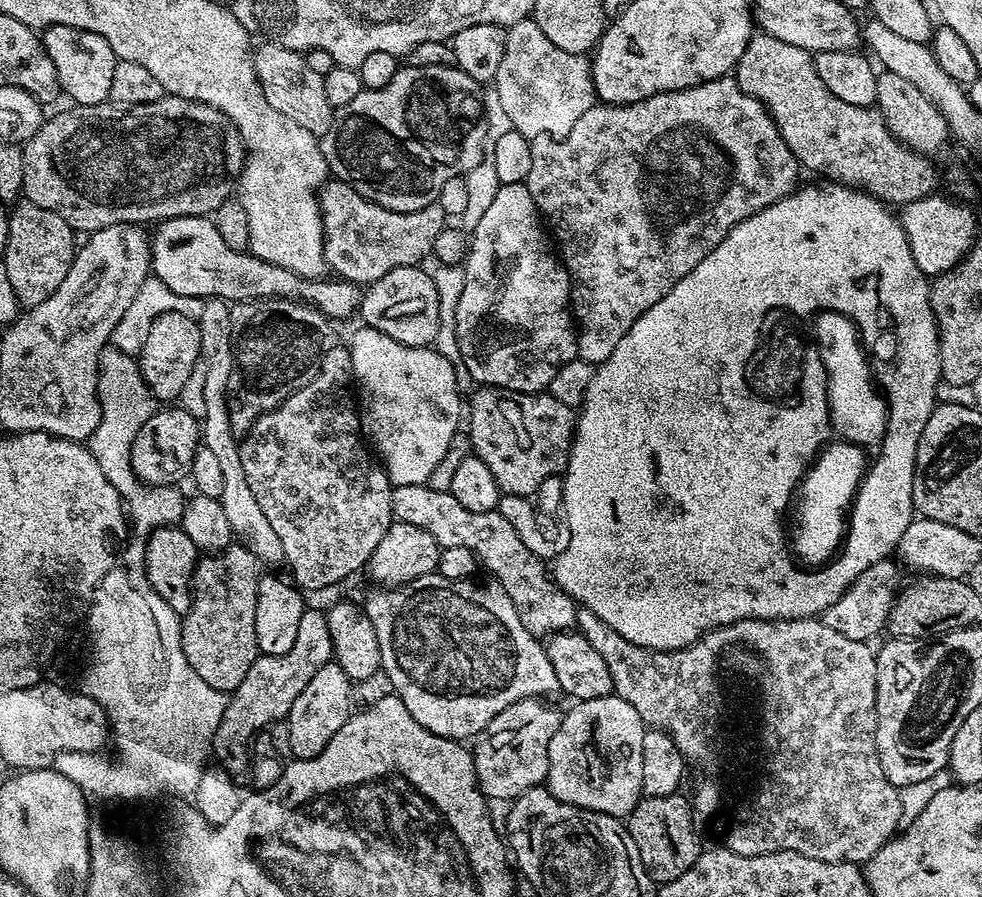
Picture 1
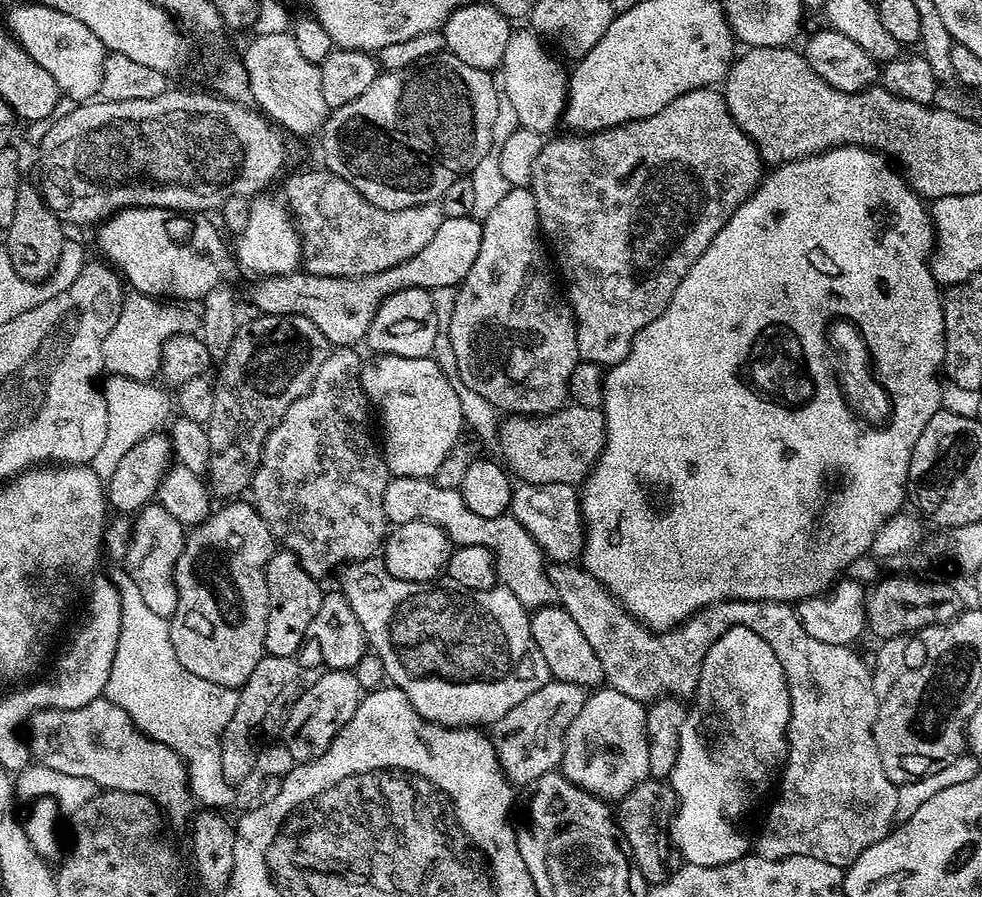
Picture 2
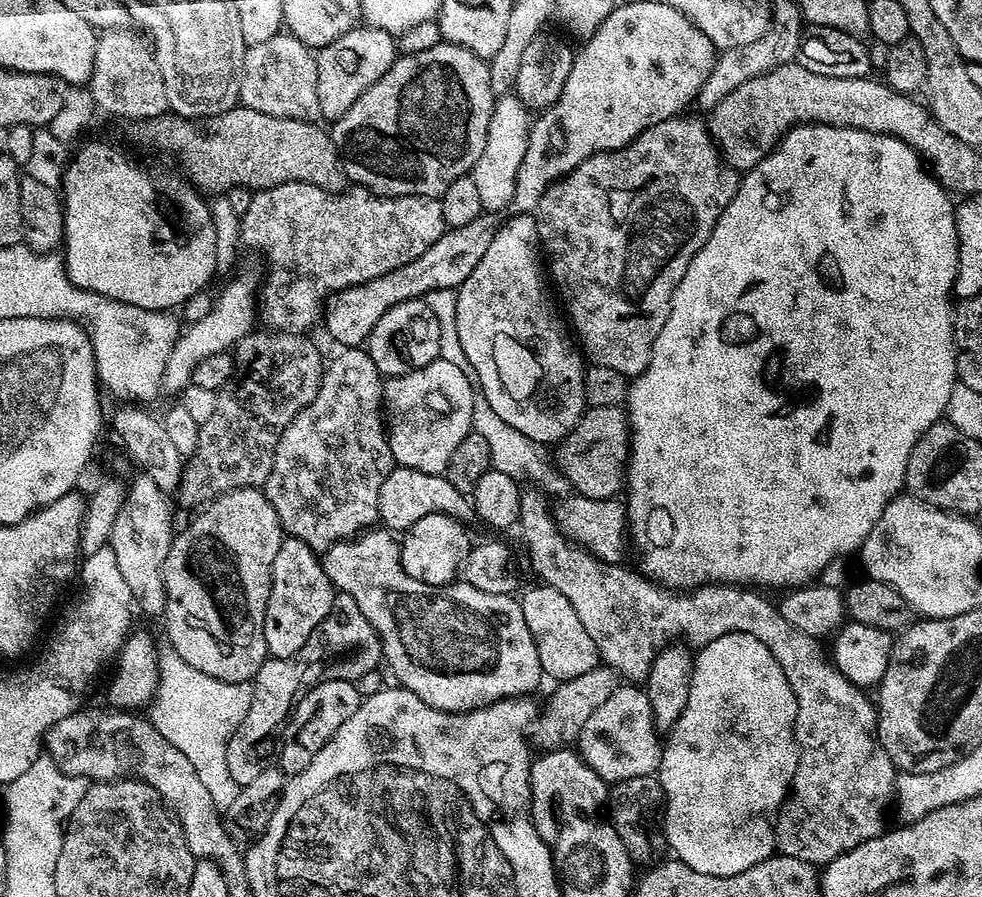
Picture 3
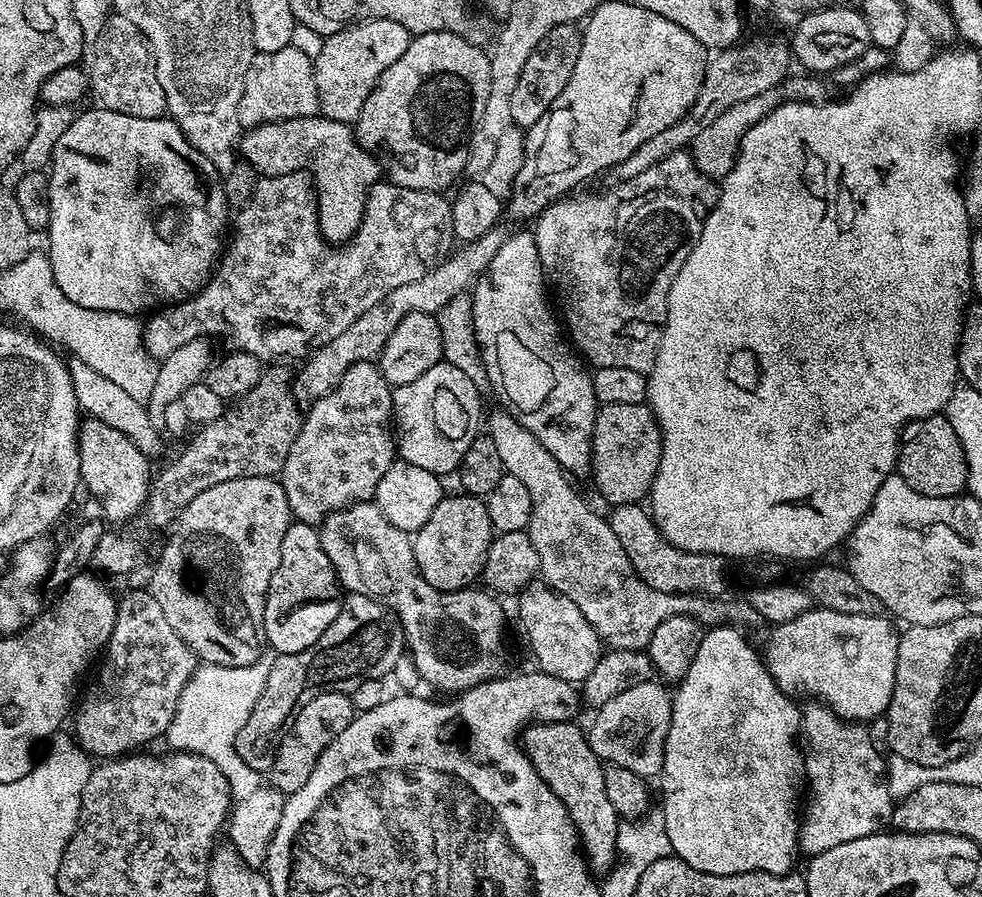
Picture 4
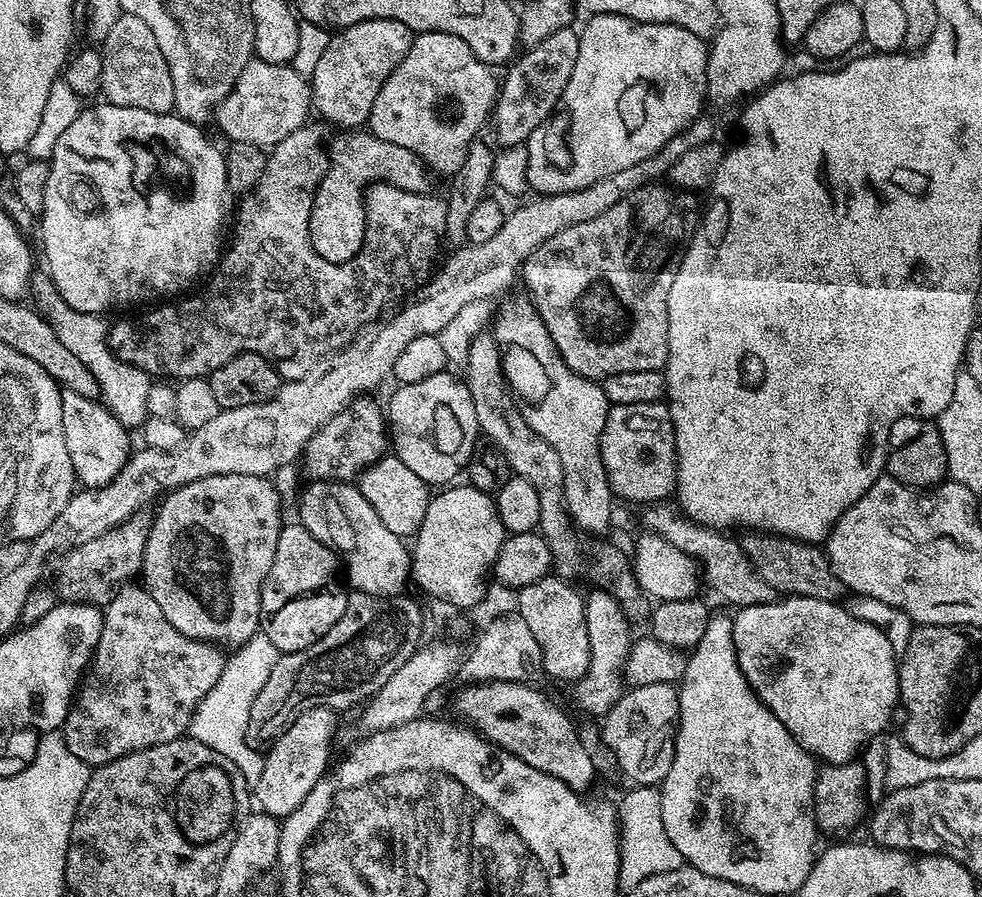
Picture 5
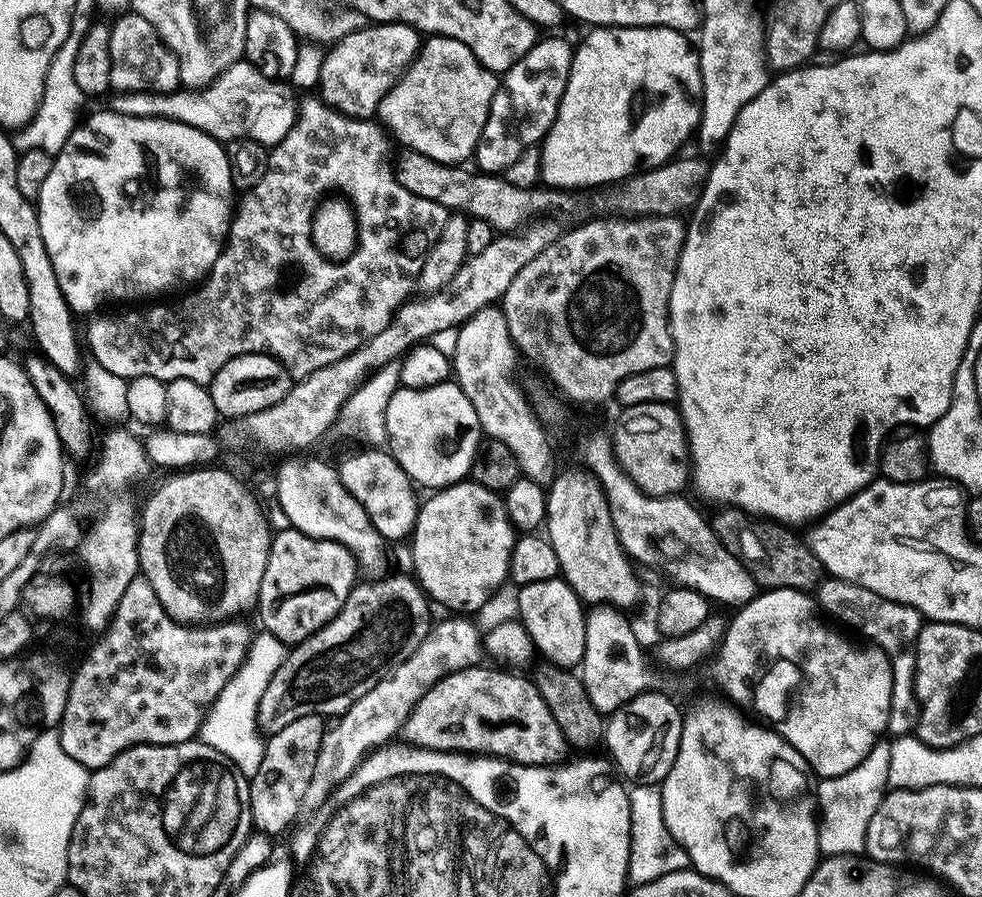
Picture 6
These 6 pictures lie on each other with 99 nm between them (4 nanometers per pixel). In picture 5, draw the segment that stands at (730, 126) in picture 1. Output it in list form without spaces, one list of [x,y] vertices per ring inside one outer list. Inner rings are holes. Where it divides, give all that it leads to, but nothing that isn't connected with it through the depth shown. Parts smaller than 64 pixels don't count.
[[[655,182],[646,185],[644,188],[634,190],[634,194],[630,194],[626,198],[622,198],[622,202],[618,202],[614,206],[610,206],[610,210],[606,210],[606,214],[598,214],[598,218],[590,218],[590,222],[578,222],[578,226],[566,226],[566,230],[562,230],[558,234],[554,234],[552,238],[546,242],[542,242],[538,246],[538,250],[534,250],[534,254],[525,262],[522,269],[522,280],[524,276],[524,288],[527,299],[531,300],[532,307],[536,309],[537,316],[540,316],[542,322],[546,326],[546,330],[550,334],[550,338],[554,342],[554,346],[558,350],[558,354],[562,358],[562,362],[574,370],[574,374],[578,374],[586,380],[594,380],[603,382],[610,374],[626,374],[626,370],[654,370],[661,371],[665,362],[668,361],[668,295],[670,294],[670,286],[674,286],[674,274],[678,274],[678,266],[684,257],[684,251],[688,249],[688,243],[692,240],[692,235],[695,234],[698,227],[698,208],[696,212],[696,199],[693,193],[685,192],[683,190],[673,191],[671,187],[663,188],[663,183]]]

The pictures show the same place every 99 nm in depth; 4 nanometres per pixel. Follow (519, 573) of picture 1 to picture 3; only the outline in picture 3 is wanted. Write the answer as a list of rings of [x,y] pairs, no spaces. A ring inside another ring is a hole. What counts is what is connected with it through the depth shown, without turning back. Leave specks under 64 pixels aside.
[[[399,466],[382,482],[382,490],[378,490],[379,523],[396,534],[407,532],[418,518],[426,518],[426,514],[445,512],[455,520],[468,522],[473,519],[471,499],[465,493],[454,490],[450,486],[447,475],[422,474],[422,470],[410,470]]]

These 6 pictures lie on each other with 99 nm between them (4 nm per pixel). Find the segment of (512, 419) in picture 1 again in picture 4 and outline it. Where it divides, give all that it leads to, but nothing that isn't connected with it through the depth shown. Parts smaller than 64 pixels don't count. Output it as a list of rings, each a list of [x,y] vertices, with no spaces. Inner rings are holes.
[[[614,402],[597,407],[590,480],[596,483],[601,498],[609,506],[640,504],[651,493],[663,453],[664,434],[647,403],[625,406],[622,402]]]

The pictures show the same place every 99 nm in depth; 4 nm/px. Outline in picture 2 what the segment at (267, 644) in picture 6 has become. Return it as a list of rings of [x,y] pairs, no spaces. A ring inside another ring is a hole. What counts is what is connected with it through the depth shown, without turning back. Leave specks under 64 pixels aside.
[[[124,582],[119,585],[120,590],[120,613],[122,614],[122,626],[118,634],[118,648],[114,650],[114,664],[110,666],[110,678],[104,687],[103,699],[109,704],[118,706],[124,711],[125,717],[133,720],[136,727],[142,729],[151,740],[162,742],[166,746],[170,746],[170,750],[177,752],[188,766],[188,785],[192,788],[192,795],[197,801],[200,800],[205,809],[224,810],[227,804],[235,798],[237,789],[226,782],[226,778],[222,774],[222,754],[220,753],[220,739],[226,730],[226,726],[230,722],[230,718],[234,718],[234,706],[238,706],[239,691],[226,686],[214,686],[214,682],[206,682],[206,678],[198,678],[198,674],[190,674],[190,670],[186,670],[186,666],[182,666],[182,662],[178,662],[178,654],[174,654],[174,646],[170,642],[170,630],[168,629],[168,620],[165,617],[154,614],[154,610],[150,610],[150,606],[146,606],[146,602],[142,602],[142,594],[138,594],[138,588],[130,582]]]

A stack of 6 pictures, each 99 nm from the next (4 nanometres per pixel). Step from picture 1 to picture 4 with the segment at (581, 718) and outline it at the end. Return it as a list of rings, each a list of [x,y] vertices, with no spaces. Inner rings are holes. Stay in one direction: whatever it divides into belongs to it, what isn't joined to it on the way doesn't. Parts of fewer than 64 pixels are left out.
[[[655,679],[642,682],[630,690],[622,690],[618,698],[610,698],[601,708],[595,709],[592,725],[586,735],[594,754],[605,765],[617,764],[634,770],[645,778],[659,777],[664,765],[666,734],[670,730],[673,693]]]

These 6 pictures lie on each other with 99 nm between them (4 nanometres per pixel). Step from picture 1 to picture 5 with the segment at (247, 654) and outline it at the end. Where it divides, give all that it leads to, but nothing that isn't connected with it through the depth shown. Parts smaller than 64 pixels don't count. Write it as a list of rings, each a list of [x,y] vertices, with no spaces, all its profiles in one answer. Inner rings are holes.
[[[222,474],[195,480],[180,488],[173,488],[159,501],[160,509],[155,509],[152,518],[152,529],[146,538],[144,551],[144,567],[142,569],[142,584],[148,593],[162,606],[162,614],[178,634],[186,634],[186,638],[205,640],[208,644],[239,646],[245,644],[252,636],[260,632],[260,591],[264,585],[266,574],[274,562],[274,554],[278,550],[278,538],[282,527],[280,520],[280,492],[272,485],[271,479],[262,476],[247,476],[246,474]]]

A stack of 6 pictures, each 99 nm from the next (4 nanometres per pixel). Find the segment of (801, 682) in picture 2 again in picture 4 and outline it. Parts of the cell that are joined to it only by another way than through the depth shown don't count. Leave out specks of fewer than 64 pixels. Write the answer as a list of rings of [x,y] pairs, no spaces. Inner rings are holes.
[[[495,411],[489,416],[487,413],[486,435],[498,449],[505,473],[520,479],[526,485],[526,491],[530,493],[530,522],[526,531],[530,542],[534,542],[534,551],[538,554],[539,579],[558,590],[558,594],[566,594],[566,598],[570,598],[570,602],[574,602],[574,606],[582,610],[582,618],[586,618],[586,622],[594,626],[601,645],[609,649],[635,652],[647,649],[650,638],[654,638],[654,630],[658,630],[658,626],[671,616],[692,616],[704,626],[745,626],[744,624],[761,623],[758,613],[744,598],[728,600],[697,594],[663,593],[648,586],[631,568],[626,552],[622,550],[609,521],[604,516],[600,517],[598,513],[592,512],[591,506],[572,489],[573,481],[563,466],[556,461],[554,454],[550,454],[550,450],[546,450],[546,446],[542,446],[542,442],[538,442],[538,438],[534,438],[534,434],[530,434],[530,430],[526,430],[526,426],[519,424],[509,412]],[[808,702],[800,717],[806,803],[800,821],[800,852],[811,858],[842,842],[883,832],[892,819],[894,801],[886,782],[886,760],[860,722],[845,722],[826,704]]]

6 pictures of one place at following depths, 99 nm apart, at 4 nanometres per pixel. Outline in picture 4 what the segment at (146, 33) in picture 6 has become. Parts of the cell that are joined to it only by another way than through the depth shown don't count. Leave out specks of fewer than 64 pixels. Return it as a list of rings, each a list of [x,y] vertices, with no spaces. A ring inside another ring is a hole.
[[[119,14],[109,15],[97,41],[90,48],[87,60],[90,96],[96,99],[93,101],[99,107],[118,114],[130,114],[134,118],[161,118],[165,115],[166,94],[162,90],[162,82],[158,82],[152,47],[148,45],[142,30],[130,22],[130,18]]]

